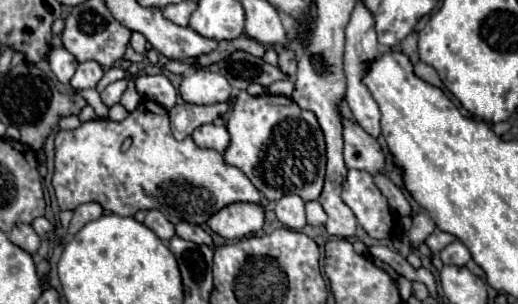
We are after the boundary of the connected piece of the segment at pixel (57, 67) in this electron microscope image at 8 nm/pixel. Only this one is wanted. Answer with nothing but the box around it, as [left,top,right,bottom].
[48,47,78,85]

